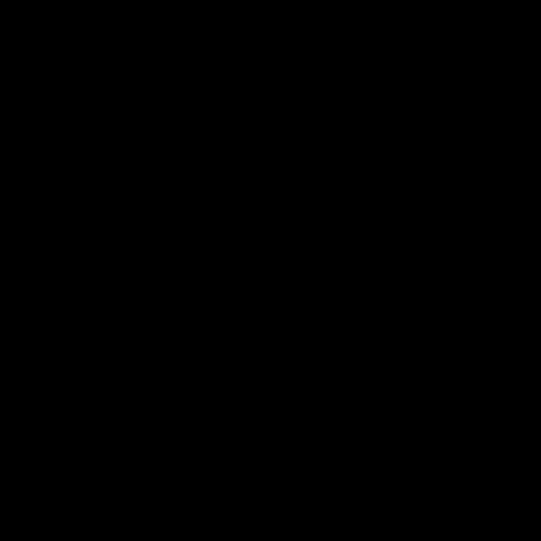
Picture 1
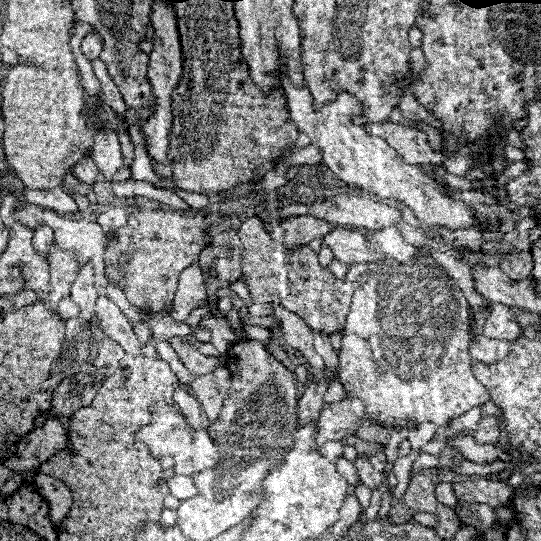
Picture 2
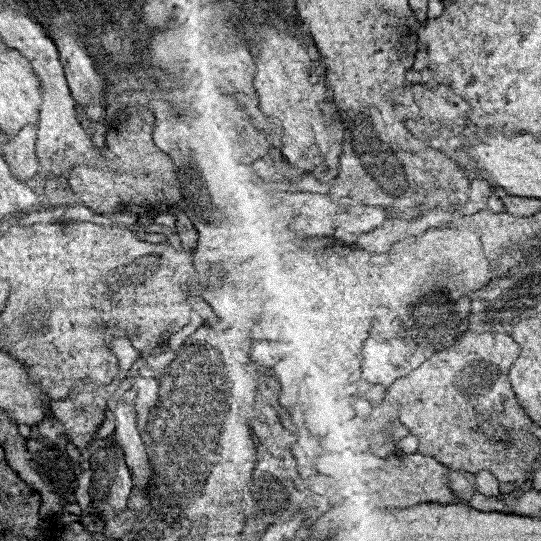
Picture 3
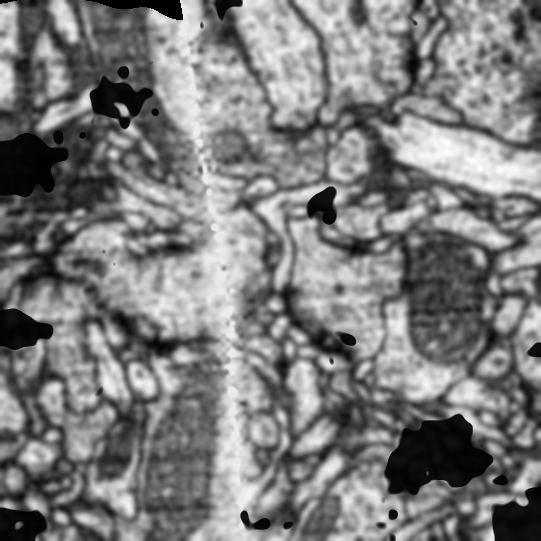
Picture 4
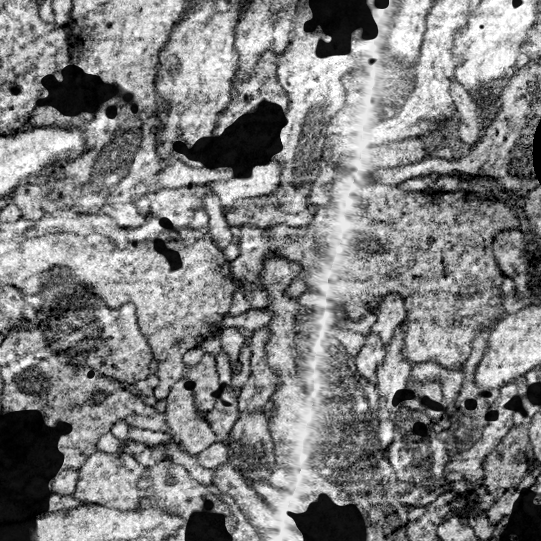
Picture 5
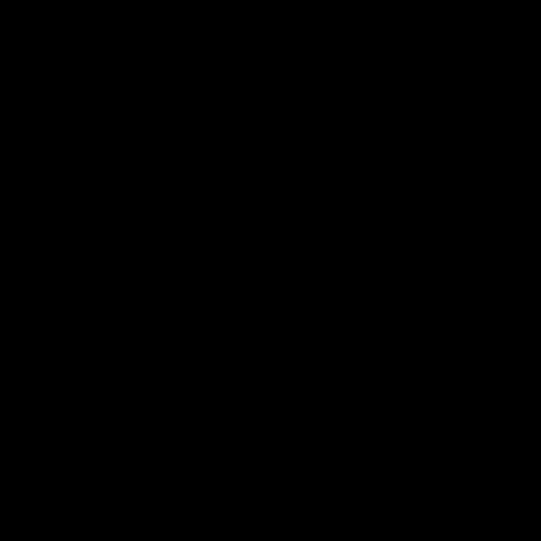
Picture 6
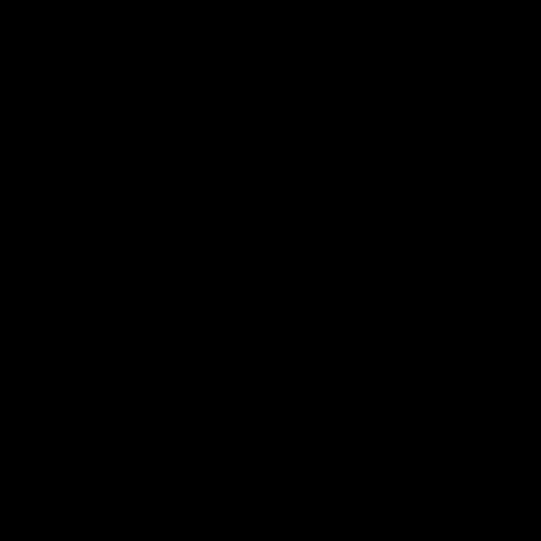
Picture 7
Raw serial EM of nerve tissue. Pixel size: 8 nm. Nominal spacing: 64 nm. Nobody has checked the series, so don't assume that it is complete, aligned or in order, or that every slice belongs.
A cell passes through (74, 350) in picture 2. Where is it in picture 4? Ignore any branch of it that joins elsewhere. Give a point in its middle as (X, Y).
(111, 476)

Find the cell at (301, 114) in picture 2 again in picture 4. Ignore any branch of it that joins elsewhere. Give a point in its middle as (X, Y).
(463, 157)

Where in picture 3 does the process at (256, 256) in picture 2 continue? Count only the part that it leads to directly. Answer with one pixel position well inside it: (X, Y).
(325, 298)

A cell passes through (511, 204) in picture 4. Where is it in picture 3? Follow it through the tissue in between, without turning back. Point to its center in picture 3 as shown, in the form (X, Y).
(522, 208)

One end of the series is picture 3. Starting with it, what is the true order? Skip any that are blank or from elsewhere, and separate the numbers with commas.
3, 5, 4, 2

